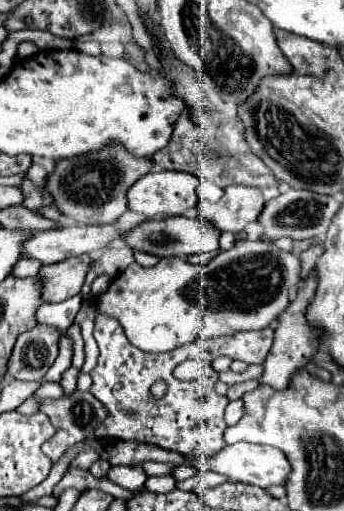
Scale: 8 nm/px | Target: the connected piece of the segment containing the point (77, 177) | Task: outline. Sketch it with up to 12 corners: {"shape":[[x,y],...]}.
{"shape":[[120,145],[58,161],[46,189],[80,225],[114,223],[150,171]]}

